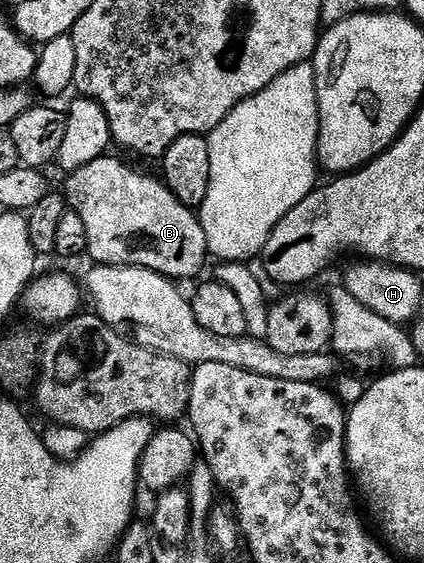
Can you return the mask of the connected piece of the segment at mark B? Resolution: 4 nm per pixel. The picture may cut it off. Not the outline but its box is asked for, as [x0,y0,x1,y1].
[66,158,210,281]

